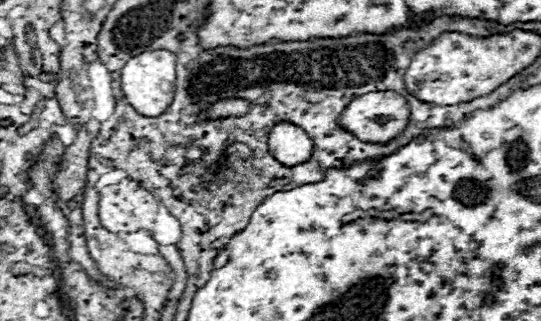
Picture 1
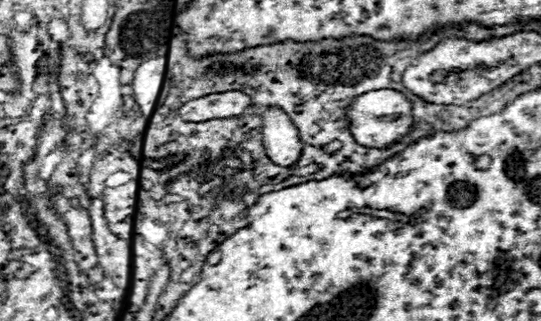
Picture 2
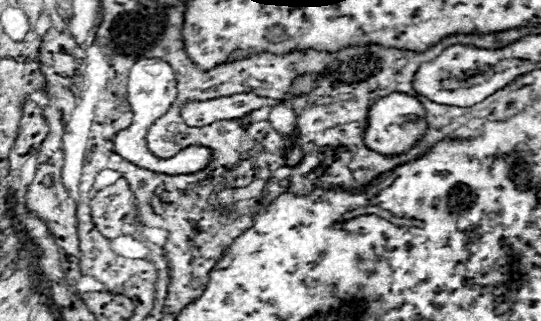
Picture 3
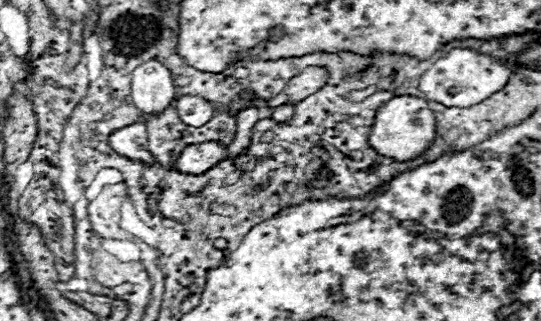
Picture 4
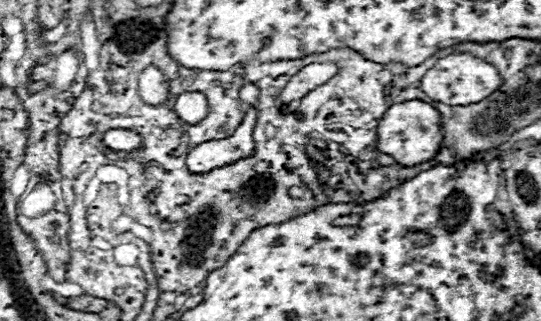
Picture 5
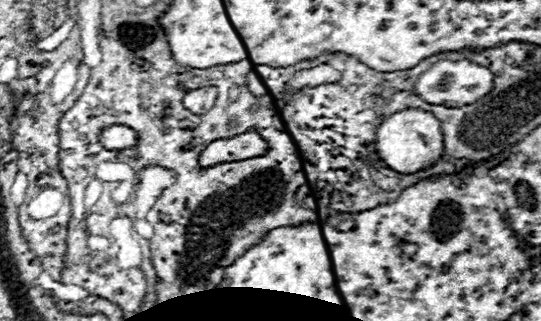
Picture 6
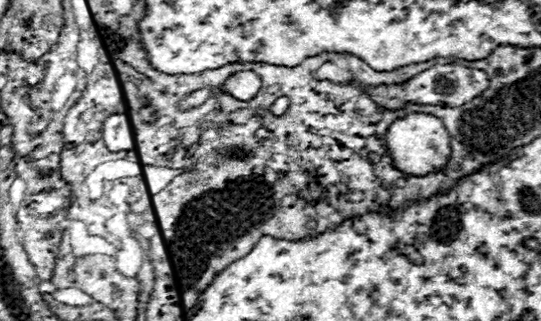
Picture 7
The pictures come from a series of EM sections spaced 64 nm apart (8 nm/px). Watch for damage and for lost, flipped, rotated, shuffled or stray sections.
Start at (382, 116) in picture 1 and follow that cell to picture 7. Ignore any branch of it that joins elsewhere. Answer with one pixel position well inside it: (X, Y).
(419, 144)

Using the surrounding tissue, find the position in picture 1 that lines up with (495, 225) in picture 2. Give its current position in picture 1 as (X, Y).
(498, 226)

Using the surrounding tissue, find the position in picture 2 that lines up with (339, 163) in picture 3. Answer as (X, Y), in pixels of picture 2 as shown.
(333, 161)

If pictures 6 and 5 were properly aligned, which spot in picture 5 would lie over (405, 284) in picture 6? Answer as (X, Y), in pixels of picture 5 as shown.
(413, 280)

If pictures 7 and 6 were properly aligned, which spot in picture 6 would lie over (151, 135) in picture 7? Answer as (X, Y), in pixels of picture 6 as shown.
(167, 129)

